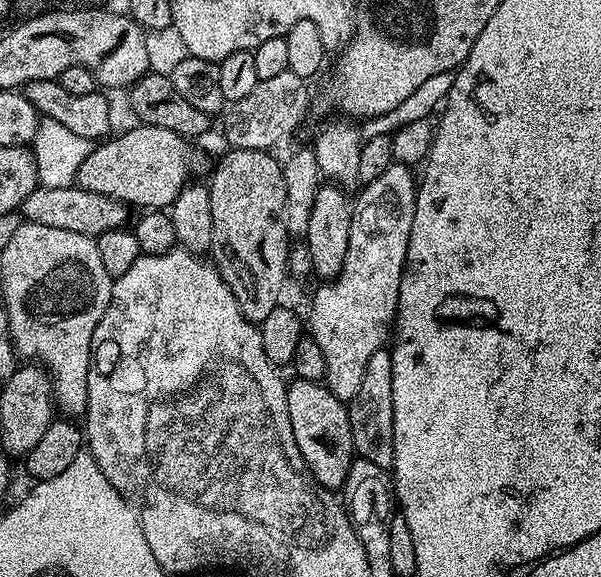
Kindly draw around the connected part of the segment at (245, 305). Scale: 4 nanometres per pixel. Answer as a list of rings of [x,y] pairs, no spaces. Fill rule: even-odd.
[[[231,148],[209,179],[213,202],[213,238],[210,259],[225,286],[233,290],[241,314],[256,326],[274,308],[280,307],[279,295],[289,277],[289,235],[285,218],[285,178],[283,165],[267,150]]]

